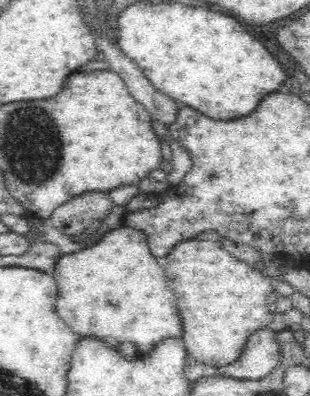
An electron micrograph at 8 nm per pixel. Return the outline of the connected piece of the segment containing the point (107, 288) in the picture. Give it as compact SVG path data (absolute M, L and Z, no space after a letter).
M122 225L110 230L91 247L61 256L52 275L57 284L55 312L73 334L82 339L98 340L118 353L122 344L132 342L136 346L137 357L142 357L152 353L164 340L183 337L176 297L168 287L166 275L152 255L145 236L140 232Z

